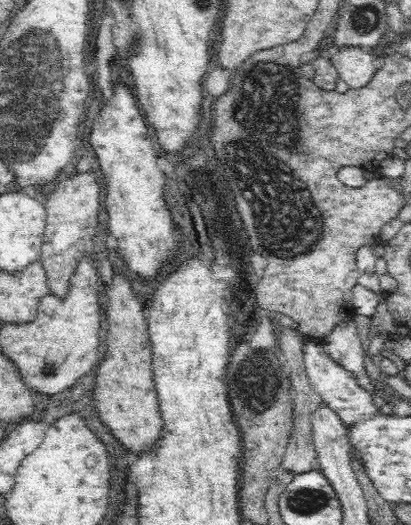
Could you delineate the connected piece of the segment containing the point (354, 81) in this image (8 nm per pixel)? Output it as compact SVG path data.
M359 47L338 48L329 59L339 73L339 79L350 88L359 89L370 83L376 72L375 58Z

